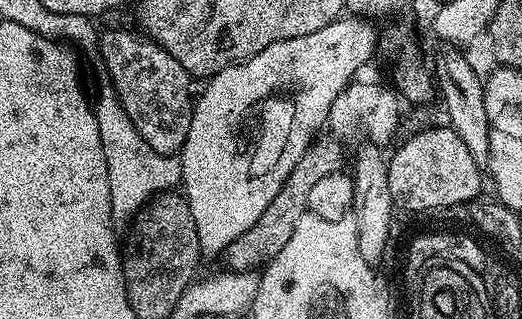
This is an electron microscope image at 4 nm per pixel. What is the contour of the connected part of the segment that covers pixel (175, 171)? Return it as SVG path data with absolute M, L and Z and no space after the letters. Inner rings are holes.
M98 69L94 75L92 106L108 165L112 217L115 224L129 224L155 195L160 195L163 191L173 191L181 184L182 161L177 154L156 153L156 149L152 149L152 145L148 145L148 141L144 141L144 137L136 133L128 113L124 113L120 105L114 83L105 69Z

